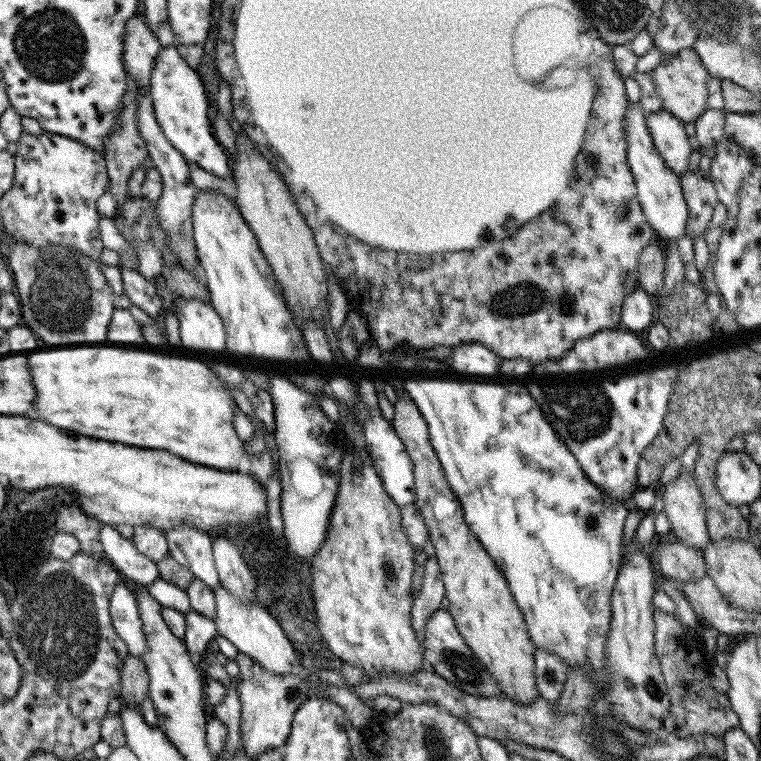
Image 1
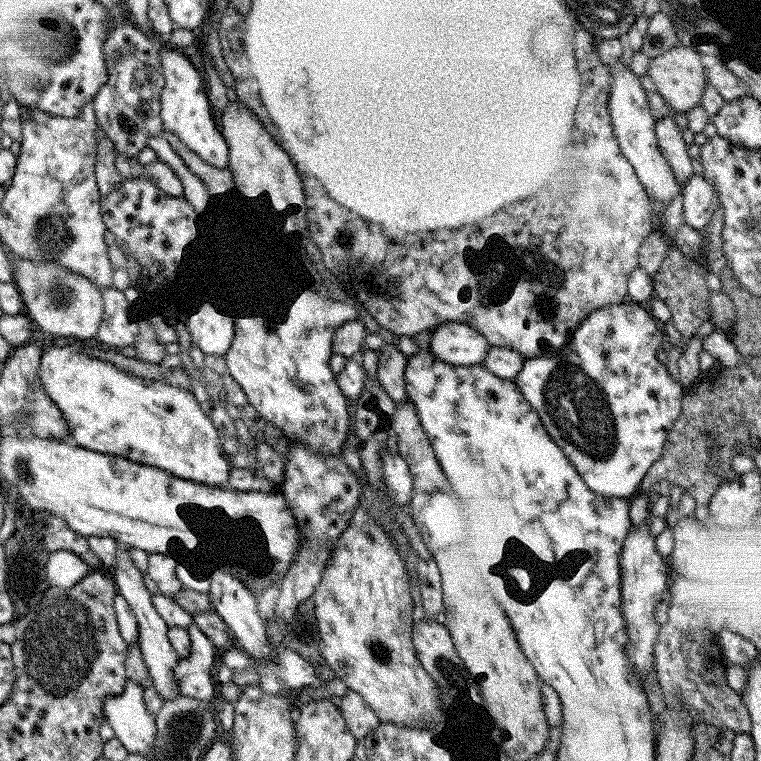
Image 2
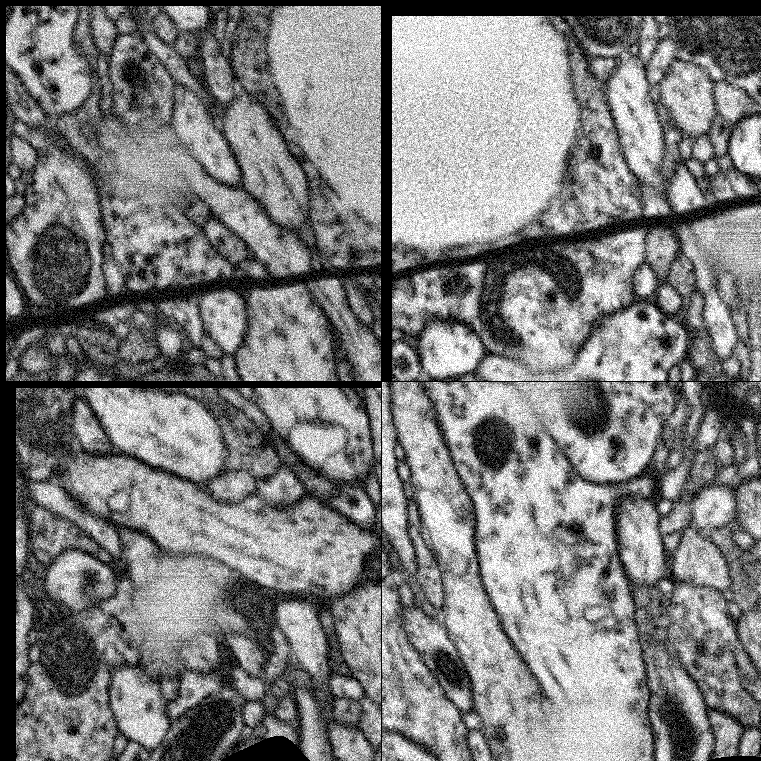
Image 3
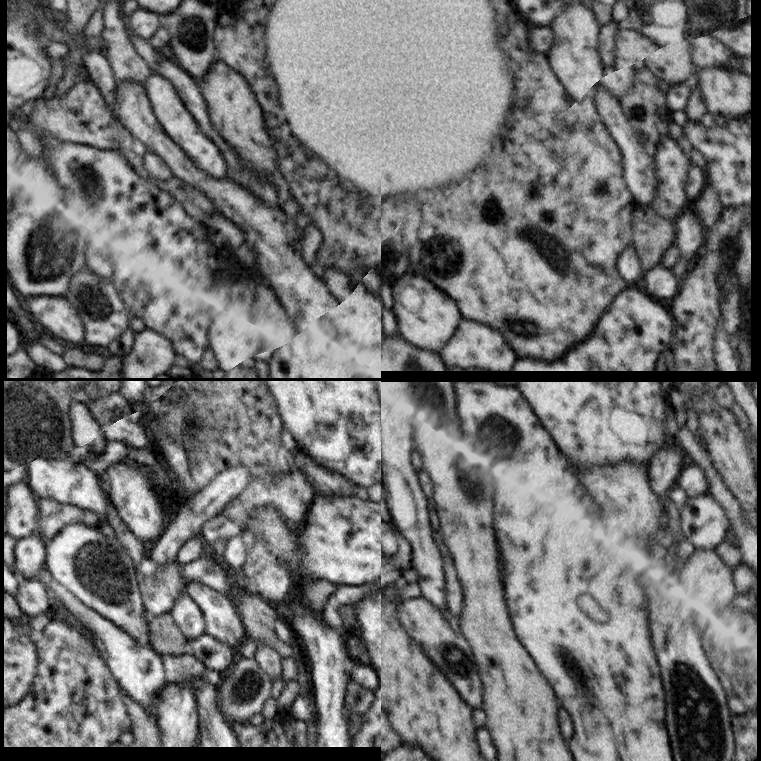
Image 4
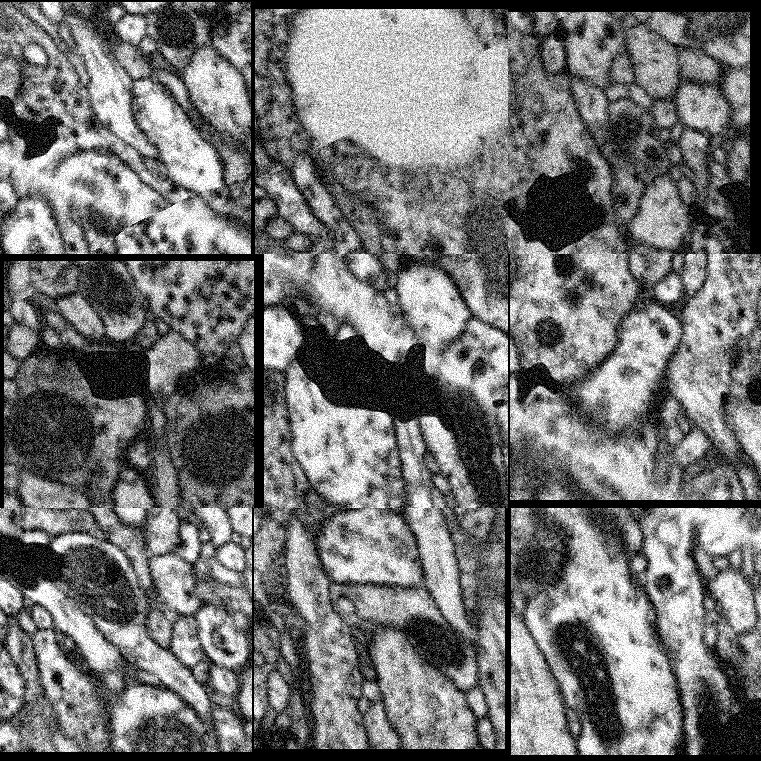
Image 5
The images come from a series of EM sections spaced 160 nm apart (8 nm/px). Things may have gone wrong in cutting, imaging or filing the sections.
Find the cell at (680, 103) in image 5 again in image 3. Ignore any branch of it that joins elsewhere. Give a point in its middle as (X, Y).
(757, 146)

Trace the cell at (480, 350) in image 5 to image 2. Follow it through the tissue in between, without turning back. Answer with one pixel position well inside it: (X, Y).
(505, 363)

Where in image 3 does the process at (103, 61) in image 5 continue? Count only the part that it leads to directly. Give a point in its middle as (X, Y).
(285, 256)

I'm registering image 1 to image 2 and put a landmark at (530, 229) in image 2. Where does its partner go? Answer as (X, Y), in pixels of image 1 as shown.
(531, 246)

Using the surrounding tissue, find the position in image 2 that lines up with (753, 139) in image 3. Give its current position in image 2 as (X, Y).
(740, 113)

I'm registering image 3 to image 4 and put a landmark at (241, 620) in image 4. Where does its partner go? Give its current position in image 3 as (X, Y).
(232, 639)

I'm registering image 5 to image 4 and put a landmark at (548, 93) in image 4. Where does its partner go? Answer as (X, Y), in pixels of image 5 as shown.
(572, 100)

